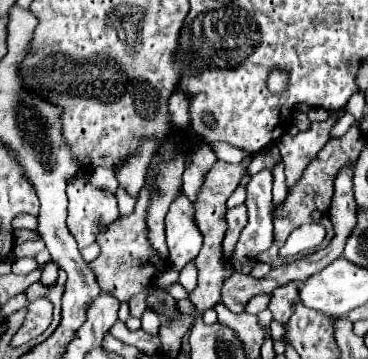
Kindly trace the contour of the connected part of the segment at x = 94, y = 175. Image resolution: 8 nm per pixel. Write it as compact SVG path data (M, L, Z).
M97 168L95 172L91 172L91 176L89 176L89 182L93 184L93 186L97 186L97 188L101 188L101 190L109 190L109 192L117 192L117 188L119 188L119 182L117 182L117 178L115 178L115 172L111 172L111 170L105 170L105 168Z

